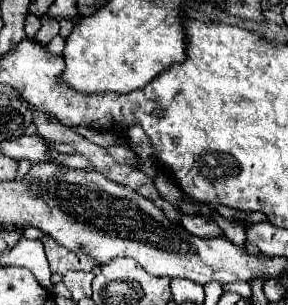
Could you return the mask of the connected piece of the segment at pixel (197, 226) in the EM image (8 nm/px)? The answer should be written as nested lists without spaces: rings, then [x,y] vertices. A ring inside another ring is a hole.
[[[181,211],[181,225],[183,225],[183,229],[187,229],[189,233],[199,235],[199,237],[217,237],[217,235],[223,235],[219,225],[213,223],[211,219],[199,217],[199,215],[189,215],[189,213],[183,213],[183,211]]]

